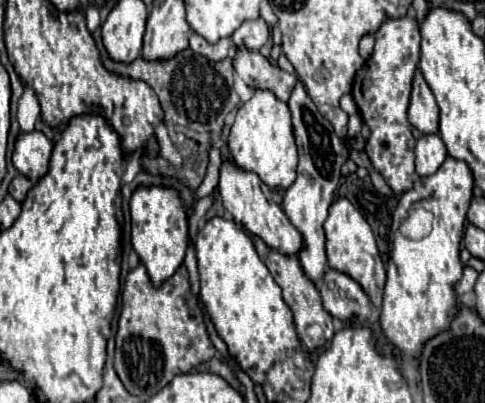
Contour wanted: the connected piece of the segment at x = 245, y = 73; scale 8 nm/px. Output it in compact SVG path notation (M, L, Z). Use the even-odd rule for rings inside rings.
M246 46L236 48L234 70L250 88L270 88L282 102L288 102L298 76L272 66L268 58Z

